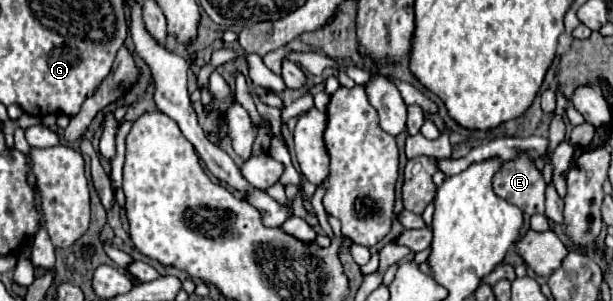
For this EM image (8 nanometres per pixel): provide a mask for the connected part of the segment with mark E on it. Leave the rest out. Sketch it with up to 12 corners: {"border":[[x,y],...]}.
{"border":[[530,155],[506,161],[494,193],[524,213],[544,213],[546,181]]}

